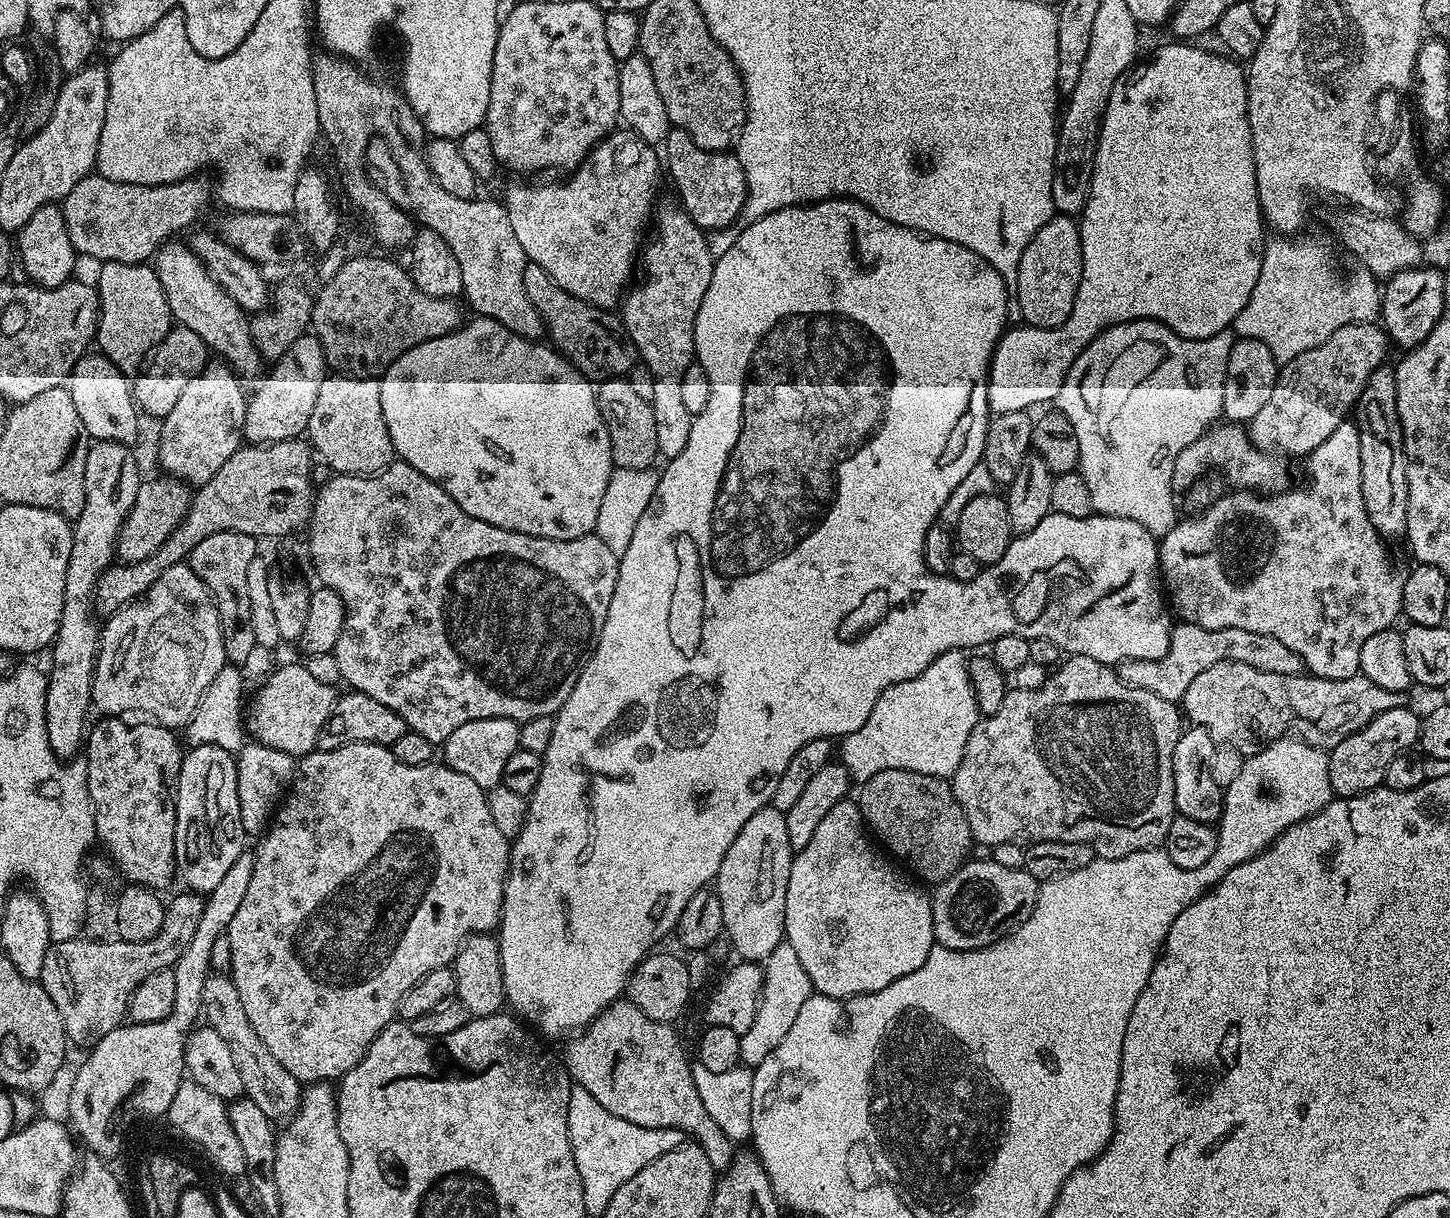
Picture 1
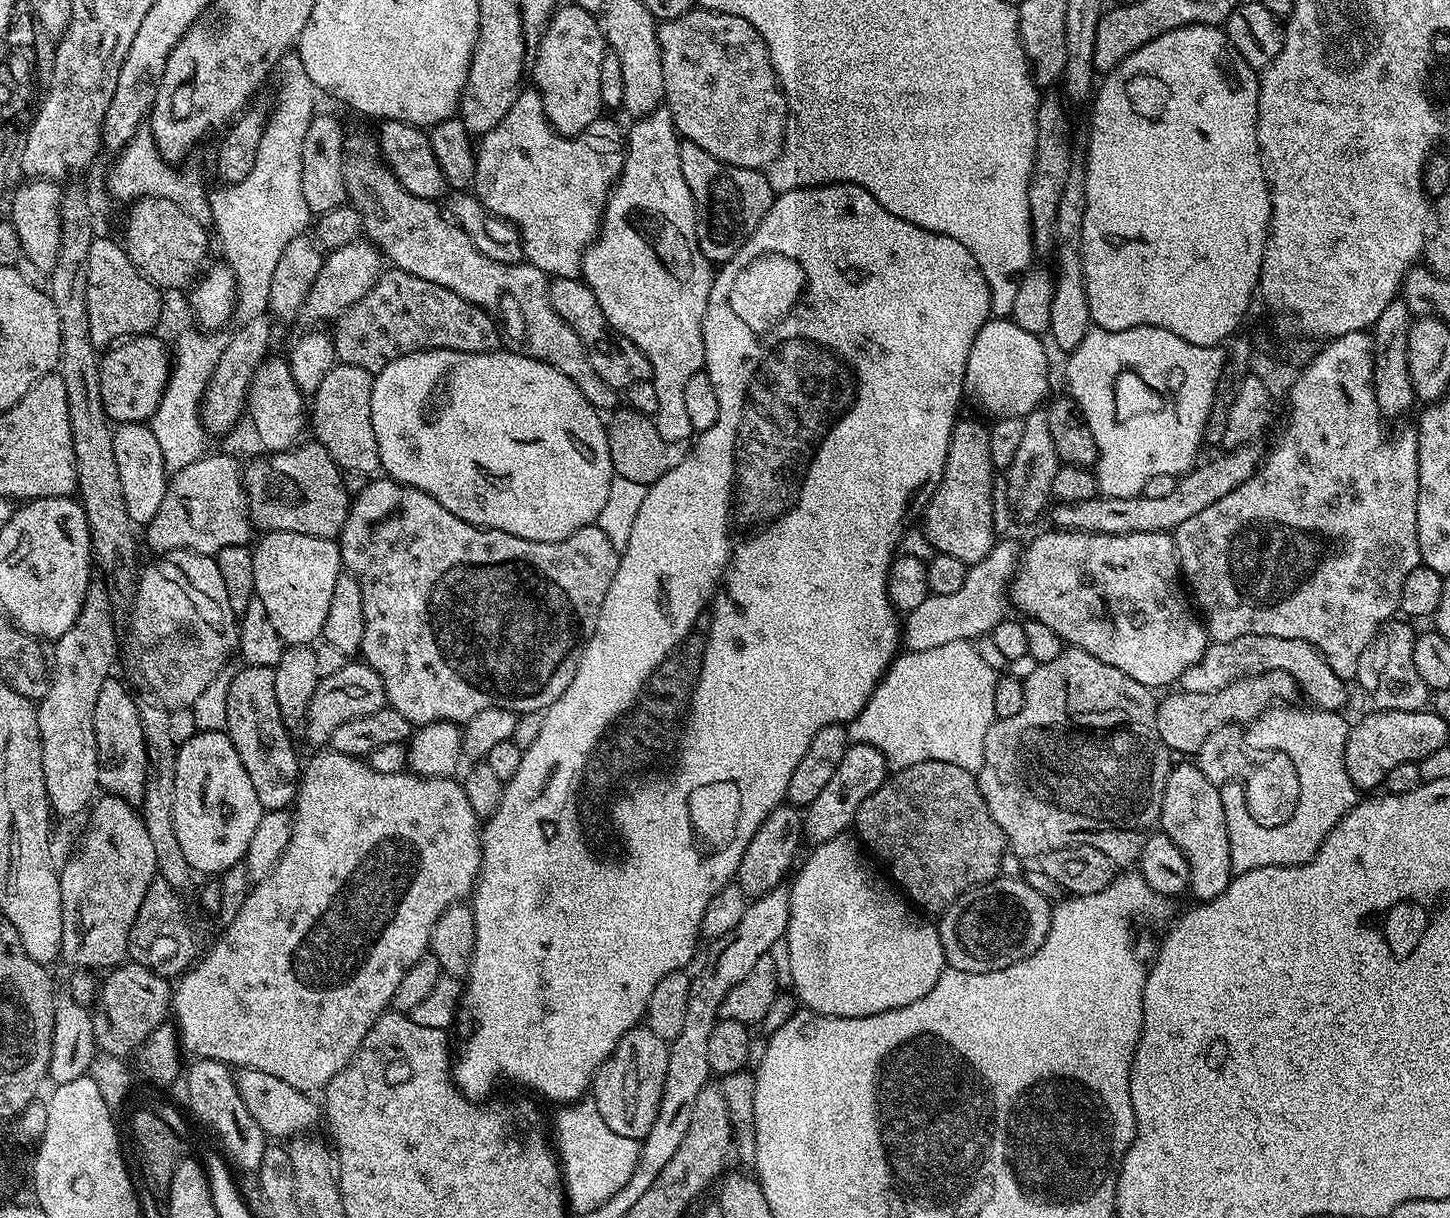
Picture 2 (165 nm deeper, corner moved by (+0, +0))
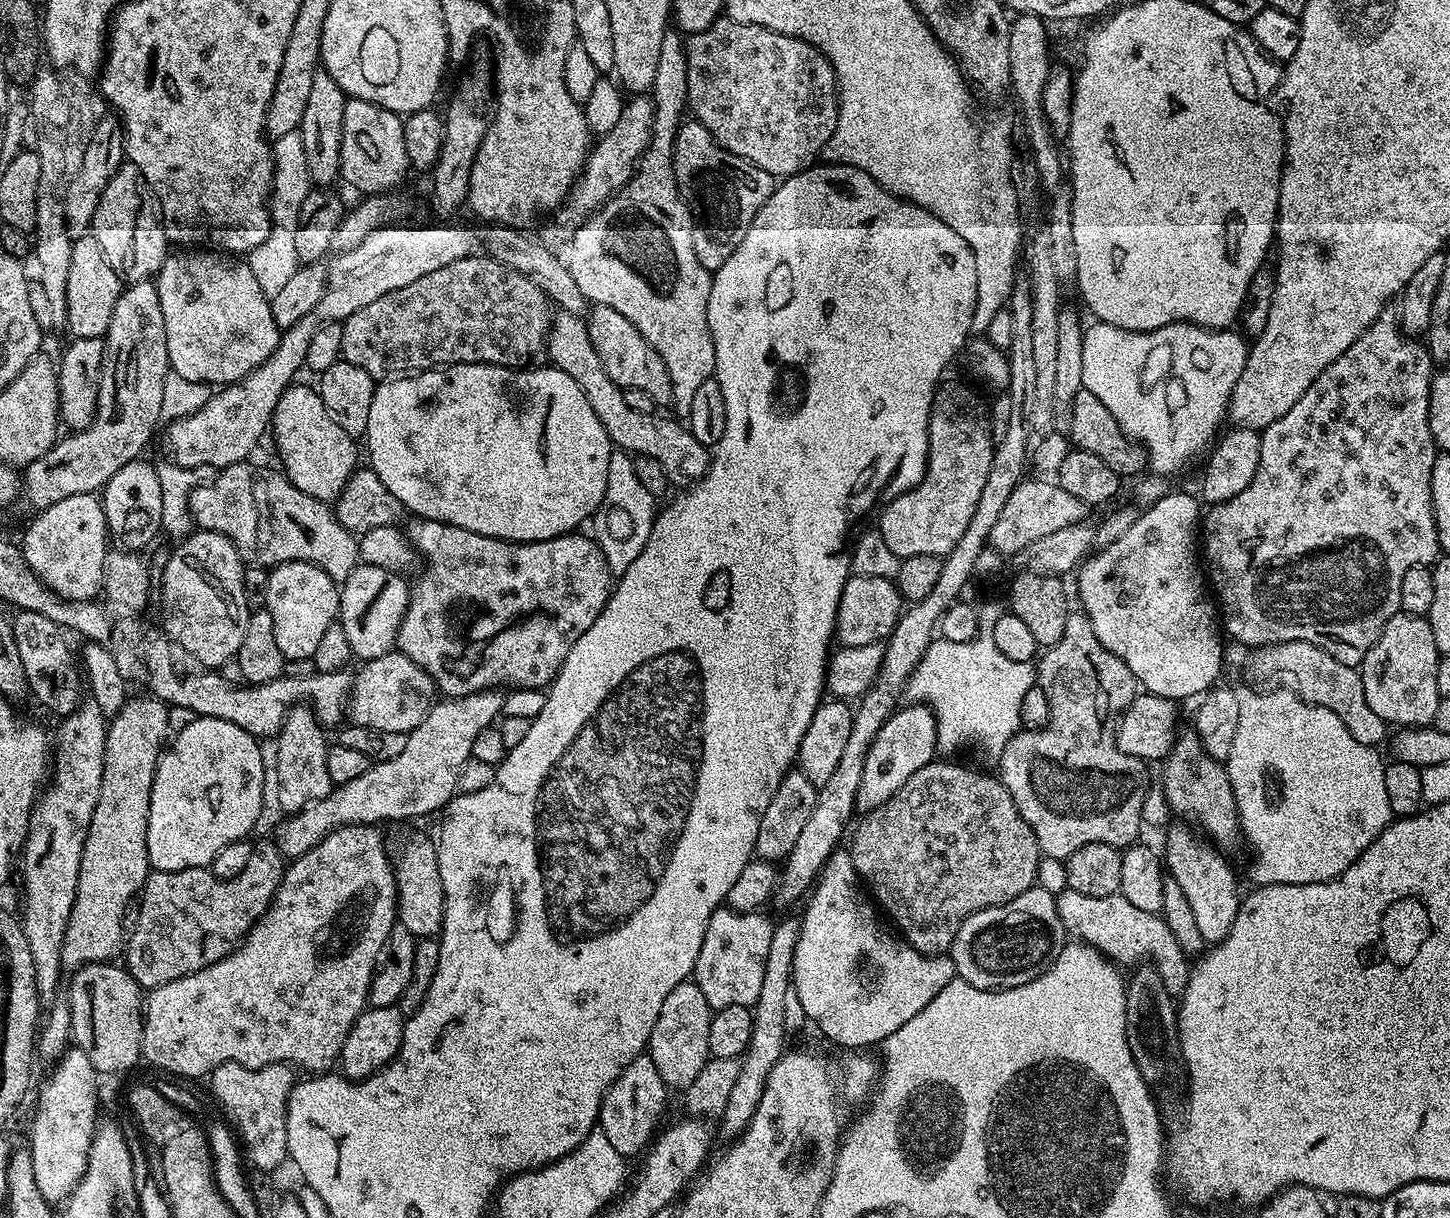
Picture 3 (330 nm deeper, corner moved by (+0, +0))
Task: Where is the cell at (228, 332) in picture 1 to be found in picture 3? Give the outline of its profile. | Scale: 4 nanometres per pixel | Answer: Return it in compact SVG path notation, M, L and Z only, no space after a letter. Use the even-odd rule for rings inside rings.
M293 382L278 399L273 412L270 436L276 439L276 452L280 455L279 467L298 490L316 500L334 502L344 493L344 487L352 481L352 473L358 467L357 441L326 410L319 391L308 384Z

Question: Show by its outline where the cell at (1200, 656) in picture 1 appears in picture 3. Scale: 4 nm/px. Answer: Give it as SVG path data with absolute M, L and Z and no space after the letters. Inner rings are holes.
M1282 642L1281 644L1266 644L1263 648L1255 649L1251 653L1252 672L1260 680L1272 680L1277 676L1277 681L1283 682L1302 700L1316 704L1320 708L1330 710L1342 718L1342 726L1358 738L1358 742L1380 746L1380 743L1389 735L1389 725L1384 723L1366 702L1366 690L1362 690L1362 678L1356 668L1338 662L1326 650L1314 646L1310 642Z

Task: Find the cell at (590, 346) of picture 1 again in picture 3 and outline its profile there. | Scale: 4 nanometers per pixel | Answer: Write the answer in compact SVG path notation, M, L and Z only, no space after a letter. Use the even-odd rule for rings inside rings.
M592 304L588 309L586 317L590 342L594 342L594 350L598 350L598 358L602 358L602 366L606 369L606 374L615 384L622 389L633 388L634 390L643 390L654 398L658 406L672 404L672 382L670 380L670 370L666 370L666 362L642 338L638 326L630 322L630 318L622 318L618 310L614 310L605 304Z

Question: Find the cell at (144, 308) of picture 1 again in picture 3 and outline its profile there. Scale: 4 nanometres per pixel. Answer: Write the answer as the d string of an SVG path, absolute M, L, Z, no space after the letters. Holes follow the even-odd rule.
M91 234L77 236L72 242L70 258L70 278L66 288L66 310L69 328L75 339L101 338L107 333L110 318L122 293L122 277L106 262L102 254L102 246L98 246Z

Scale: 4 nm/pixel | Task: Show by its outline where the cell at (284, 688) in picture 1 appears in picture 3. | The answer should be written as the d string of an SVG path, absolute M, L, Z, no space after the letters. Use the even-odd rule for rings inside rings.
M393 650L382 654L382 658L374 658L363 665L359 673L355 673L352 682L352 695L348 698L347 719L358 726L366 726L370 730L382 730L383 732L413 732L426 718L426 714L434 706L438 693L435 682L406 654Z

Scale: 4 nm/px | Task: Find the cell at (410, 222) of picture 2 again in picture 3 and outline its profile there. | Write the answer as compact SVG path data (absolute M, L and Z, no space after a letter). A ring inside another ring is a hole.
M560 312L555 317L554 335L548 342L548 360L551 367L570 374L570 378L578 382L617 449L650 458L660 464L665 477L677 476L680 480L688 480L684 482L695 482L708 471L710 456L705 445L695 440L679 419L659 420L656 414L643 416L626 403L624 389L613 382L610 374L606 374L602 358L598 358L598 350L594 350L594 342L590 342L587 323L581 317L568 312Z

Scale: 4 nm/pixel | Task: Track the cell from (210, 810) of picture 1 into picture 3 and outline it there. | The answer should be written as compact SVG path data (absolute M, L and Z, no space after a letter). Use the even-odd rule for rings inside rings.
M209 716L189 720L192 721L177 736L175 733L171 737L166 751L156 763L150 794L150 818L146 826L146 850L149 865L158 872L208 868L218 850L226 850L226 846L251 837L252 827L259 822L260 811L264 808L261 741L229 720Z

